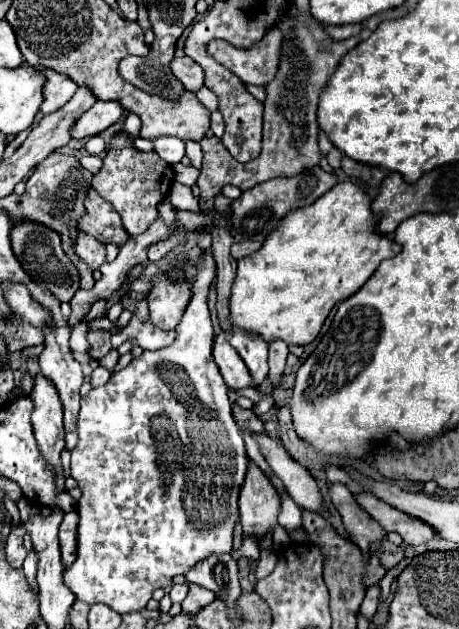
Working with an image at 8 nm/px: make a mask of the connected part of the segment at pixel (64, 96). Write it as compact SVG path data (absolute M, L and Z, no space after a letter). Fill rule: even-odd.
M37 68L43 76L47 76L47 84L45 84L45 88L43 88L43 104L41 104L41 112L43 114L51 114L51 112L55 112L55 110L59 110L61 106L65 106L69 100L71 100L71 96L77 92L77 84L71 80L71 78L67 78L67 76L63 76L63 74L59 74L59 72L55 72L55 70L47 70L47 68Z

